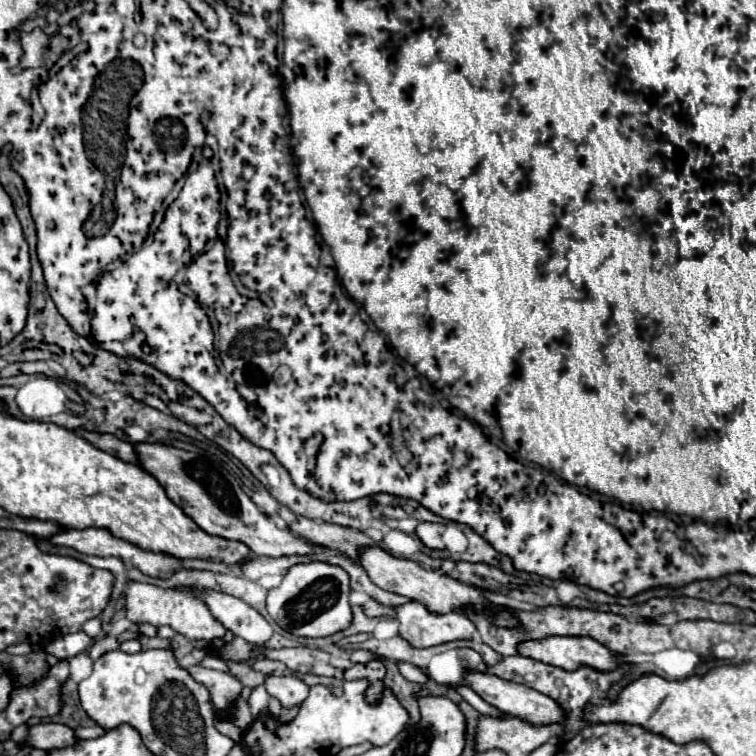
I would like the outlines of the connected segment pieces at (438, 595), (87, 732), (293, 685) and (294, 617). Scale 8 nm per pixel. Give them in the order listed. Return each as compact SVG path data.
M366 548L360 556L360 564L368 572L368 576L372 578L372 582L376 586L424 604L432 614L448 614L448 612L462 612L464 614L464 608L472 608L474 612L490 618L492 624L496 624L500 628L520 628L522 626L522 622L518 620L518 616L512 610L502 608L502 606L494 606L480 588L464 584L464 582L460 582L448 574L442 574L438 570L418 566L412 560L396 558L382 548Z
M76 726L76 728L72 728L74 730L74 736L76 738L98 738L98 736L102 736L104 734L104 730L100 728L100 726L94 726L94 728L84 728L84 726Z
M268 676L266 690L270 696L278 698L282 702L282 706L286 706L286 708L302 704L308 696L308 684L296 676L288 676L288 678L286 676L284 678Z
M324 562L296 564L288 570L282 584L268 592L266 608L272 620L286 632L302 638L324 638L338 634L350 626L352 612L348 594L350 580L342 568Z

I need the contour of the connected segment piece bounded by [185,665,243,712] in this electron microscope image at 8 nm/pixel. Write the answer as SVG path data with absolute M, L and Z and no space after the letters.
M201 665L185 668L190 675L208 690L212 700L213 708L216 712L226 708L225 703L232 704L232 711L235 700L240 696L243 684L228 672L216 672L216 670L208 670Z

